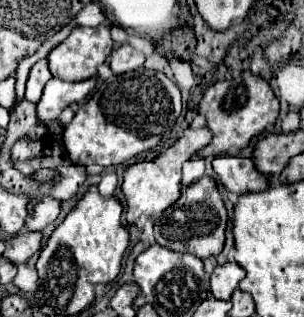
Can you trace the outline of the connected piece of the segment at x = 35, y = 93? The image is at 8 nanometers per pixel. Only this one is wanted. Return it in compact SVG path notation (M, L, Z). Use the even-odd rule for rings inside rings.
M39 60L33 68L31 68L31 74L29 74L29 80L27 80L27 90L25 90L25 100L37 104L41 100L41 92L45 88L45 84L51 80L51 70L49 70L49 64L47 60Z

